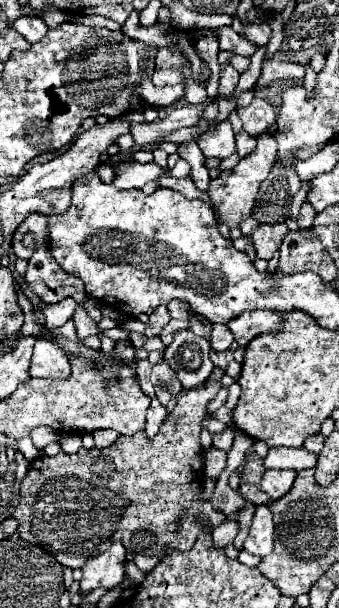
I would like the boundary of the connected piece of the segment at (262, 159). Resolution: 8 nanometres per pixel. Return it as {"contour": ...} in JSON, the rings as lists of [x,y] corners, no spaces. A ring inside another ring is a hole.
{"contour":[[[262,132],[260,136],[256,136],[256,140],[258,140],[258,146],[252,154],[248,154],[248,158],[242,158],[238,162],[238,166],[234,166],[232,170],[220,172],[220,176],[216,180],[210,180],[210,186],[208,186],[208,196],[214,202],[218,218],[224,224],[228,224],[230,228],[238,226],[242,220],[246,220],[252,214],[252,206],[254,206],[258,188],[266,180],[268,172],[272,170],[272,166],[276,162],[276,140],[274,140],[274,136],[270,132]]]}

